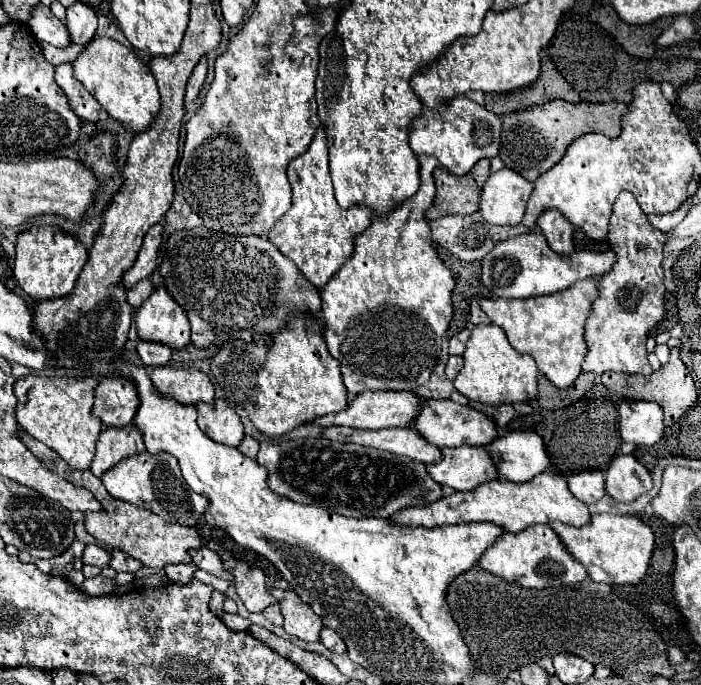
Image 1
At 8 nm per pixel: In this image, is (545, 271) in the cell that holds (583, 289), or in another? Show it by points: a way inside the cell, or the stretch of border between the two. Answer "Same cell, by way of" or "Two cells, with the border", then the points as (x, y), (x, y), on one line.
Two cells, with the border (492, 295), (505, 299), (531, 298), (567, 290), (578, 280), (583, 280), (584, 278), (591, 278), (592, 276), (597, 276), (598, 278)

